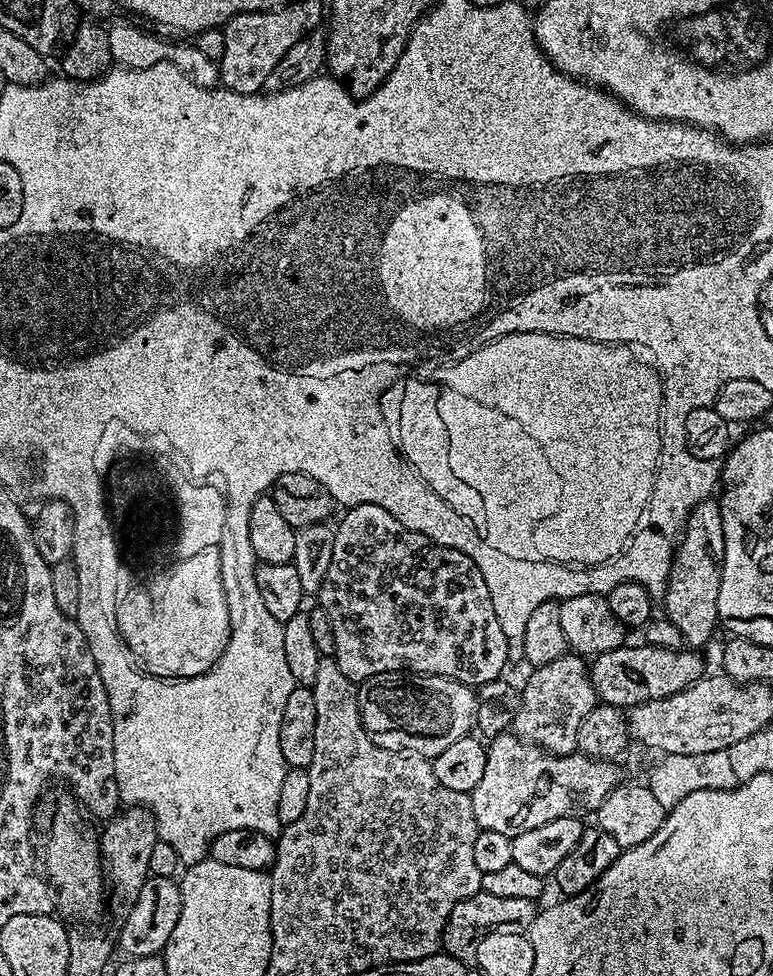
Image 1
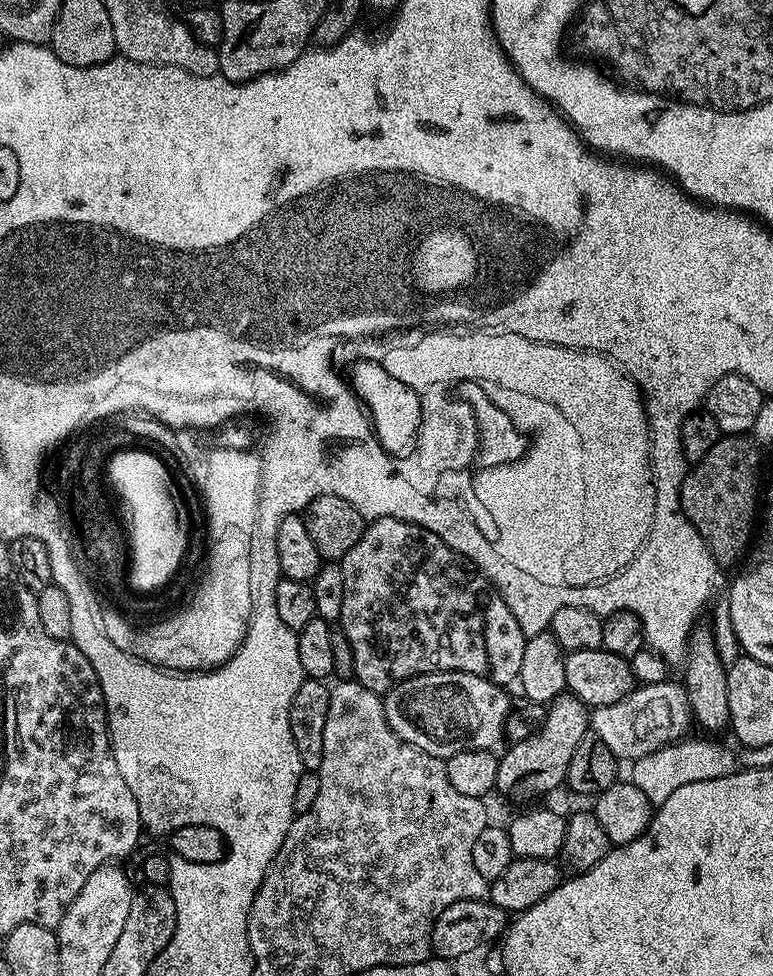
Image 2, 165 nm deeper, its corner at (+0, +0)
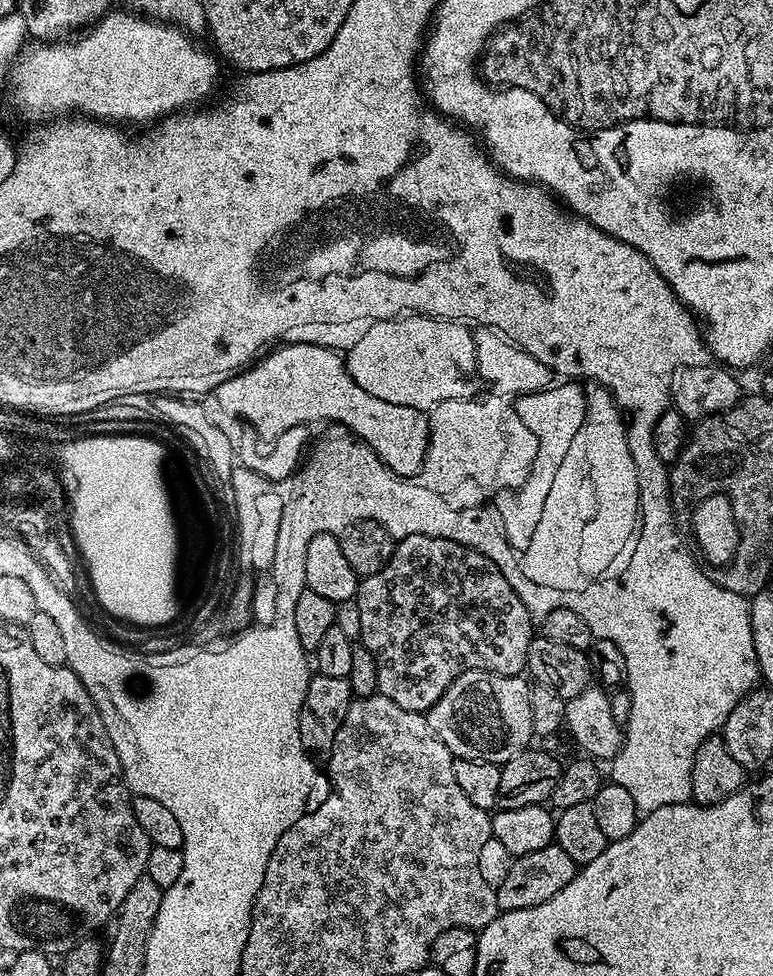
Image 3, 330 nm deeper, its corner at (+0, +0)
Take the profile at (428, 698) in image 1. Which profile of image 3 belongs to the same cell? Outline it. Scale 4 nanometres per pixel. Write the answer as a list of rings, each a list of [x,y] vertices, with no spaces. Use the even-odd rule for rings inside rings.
[[[469,670],[456,676],[442,689],[436,701],[426,712],[430,730],[452,751],[453,757],[461,760],[485,760],[504,765],[510,758],[525,751],[534,740],[532,719],[530,718],[529,681],[523,675],[500,676],[496,672]]]

